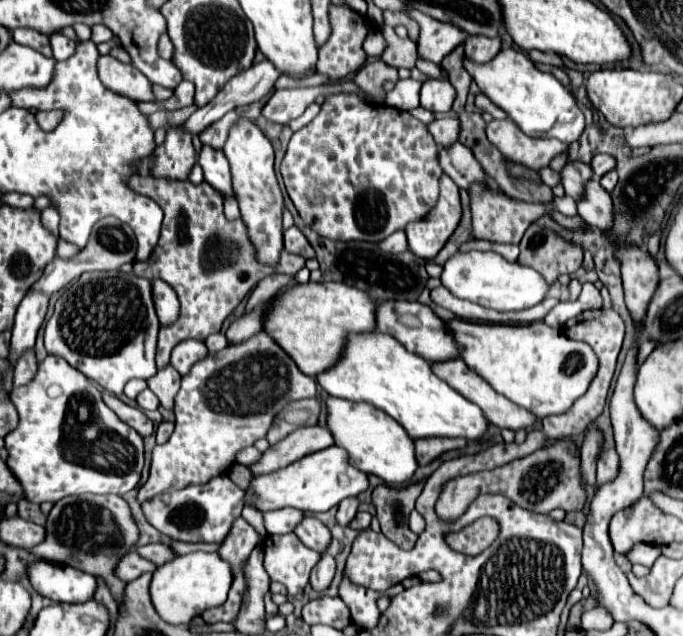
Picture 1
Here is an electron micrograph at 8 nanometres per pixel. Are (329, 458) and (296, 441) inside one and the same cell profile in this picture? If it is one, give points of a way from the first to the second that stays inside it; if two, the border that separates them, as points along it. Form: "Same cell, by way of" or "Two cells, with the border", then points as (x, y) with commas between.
Two cells, with the border (286, 467), (300, 460), (303, 456), (308, 456), (313, 454), (313, 452), (319, 452), (319, 450), (335, 445)

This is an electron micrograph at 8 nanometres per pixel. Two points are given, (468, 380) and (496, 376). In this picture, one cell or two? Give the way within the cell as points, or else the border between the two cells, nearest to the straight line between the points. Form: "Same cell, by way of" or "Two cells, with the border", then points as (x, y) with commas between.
Two cells, with the border (460, 358), (463, 359), (467, 366), (478, 372), (479, 376), (482, 376), (489, 382), (497, 392), (500, 392), (511, 402), (517, 403), (535, 415)

